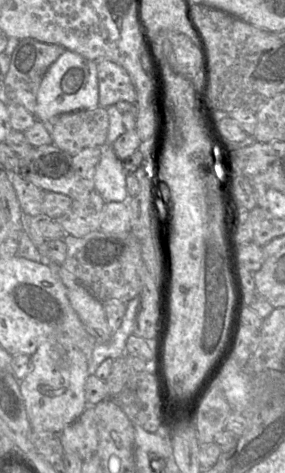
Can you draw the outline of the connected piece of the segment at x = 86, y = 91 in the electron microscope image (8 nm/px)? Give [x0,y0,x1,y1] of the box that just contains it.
[35,50,99,122]

